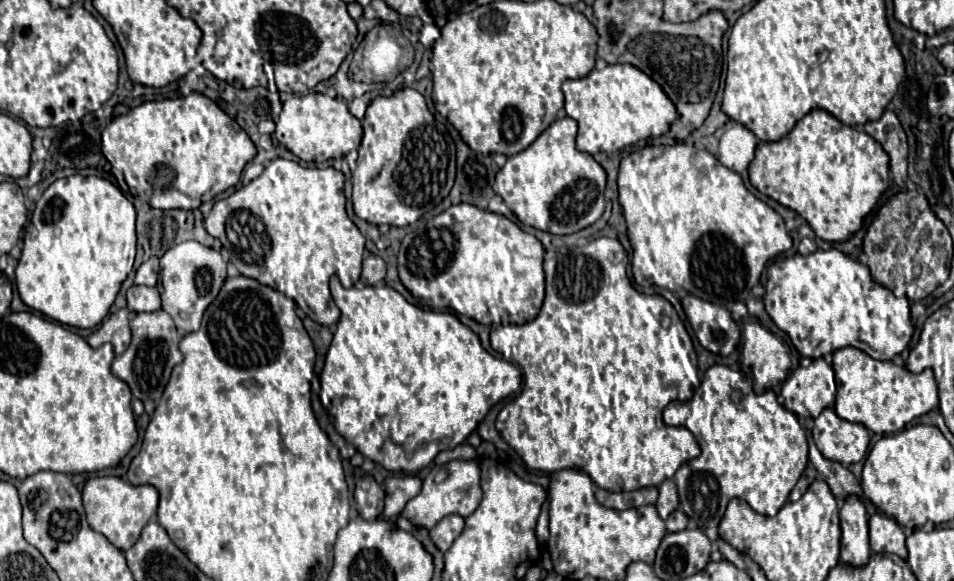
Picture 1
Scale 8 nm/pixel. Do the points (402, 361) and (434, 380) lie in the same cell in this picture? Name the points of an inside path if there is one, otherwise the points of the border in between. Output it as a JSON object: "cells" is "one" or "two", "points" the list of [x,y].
{"cells":"one","points":[[420,373],[432,379]]}

